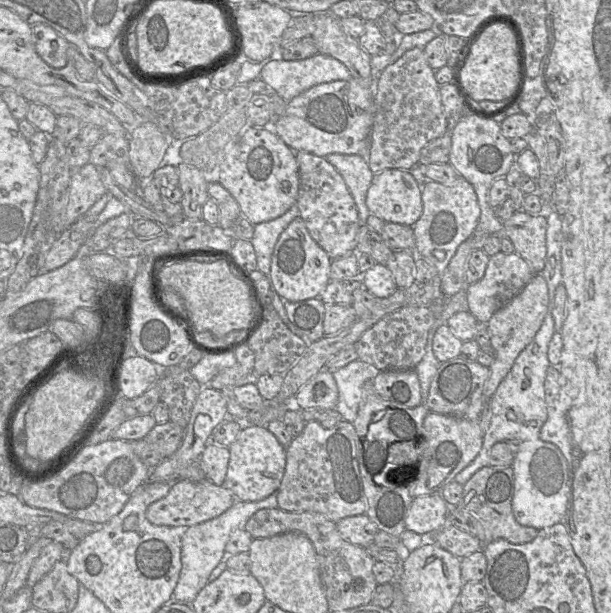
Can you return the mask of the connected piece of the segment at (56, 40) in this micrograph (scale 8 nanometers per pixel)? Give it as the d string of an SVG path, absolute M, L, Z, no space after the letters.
M38 23L31 25L35 36L35 50L49 66L63 68L67 65L67 51L71 45L52 27Z

